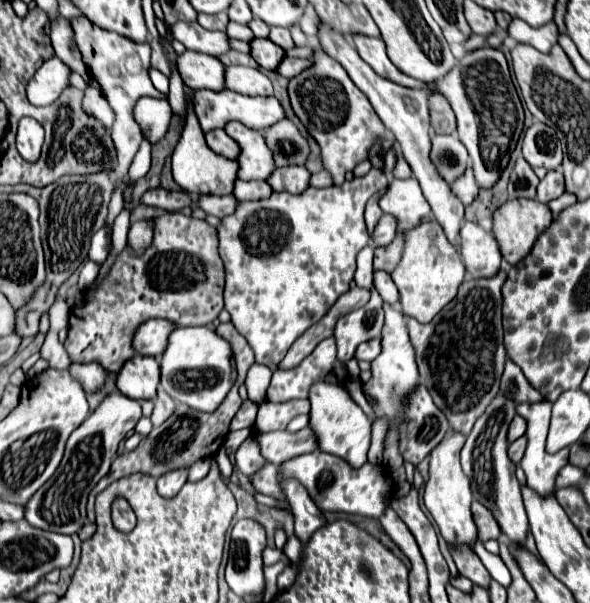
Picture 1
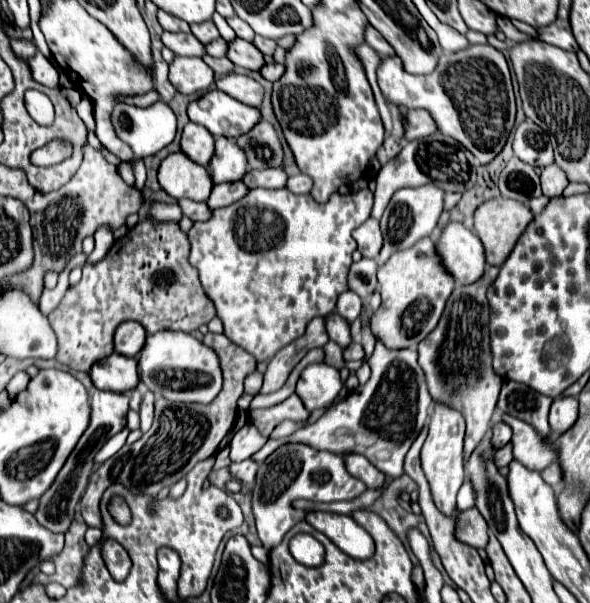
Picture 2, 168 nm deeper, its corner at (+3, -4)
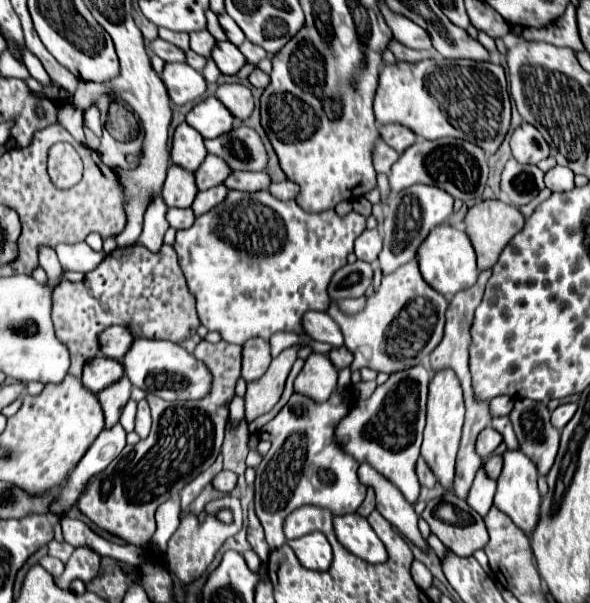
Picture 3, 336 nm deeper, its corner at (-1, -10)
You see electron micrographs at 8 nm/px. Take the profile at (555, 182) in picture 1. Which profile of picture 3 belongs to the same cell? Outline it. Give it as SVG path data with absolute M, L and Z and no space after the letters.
M556 166L546 172L544 182L552 192L568 192L574 186L574 174L564 166Z

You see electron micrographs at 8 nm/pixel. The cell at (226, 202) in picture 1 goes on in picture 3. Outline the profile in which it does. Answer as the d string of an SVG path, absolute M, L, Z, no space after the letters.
M168 208L168 222L172 228L180 230L180 228L188 228L192 226L192 222L196 220L194 212L190 208Z

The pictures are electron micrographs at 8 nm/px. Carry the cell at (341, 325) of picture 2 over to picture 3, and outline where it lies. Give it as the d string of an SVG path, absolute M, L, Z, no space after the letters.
M308 312L304 314L304 330L312 340L328 342L332 346L344 346L342 330L326 312Z

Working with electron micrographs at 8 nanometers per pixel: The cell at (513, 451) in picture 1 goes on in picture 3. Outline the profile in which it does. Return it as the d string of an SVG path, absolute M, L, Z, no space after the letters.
M494 454L494 456L490 456L488 458L488 462L484 464L484 468L486 468L486 472L488 472L488 476L490 478L498 478L500 476L500 470L502 470L502 456L500 454Z

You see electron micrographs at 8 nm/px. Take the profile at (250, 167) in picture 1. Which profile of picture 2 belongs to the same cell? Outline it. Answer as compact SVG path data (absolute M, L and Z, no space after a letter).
M218 136L214 142L214 156L208 162L208 172L212 172L212 182L234 182L240 180L248 166L246 166L246 156L244 152L228 138Z

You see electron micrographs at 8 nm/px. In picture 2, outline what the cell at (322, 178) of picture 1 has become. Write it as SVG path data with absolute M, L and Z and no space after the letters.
M298 174L298 176L290 176L288 178L288 184L286 188L294 194L308 194L312 190L312 180L304 174Z

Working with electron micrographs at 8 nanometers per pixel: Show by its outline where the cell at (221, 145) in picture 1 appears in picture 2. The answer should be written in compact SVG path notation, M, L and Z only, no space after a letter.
M188 122L182 130L180 150L188 154L188 158L192 158L196 164L206 166L214 154L214 138L204 126Z

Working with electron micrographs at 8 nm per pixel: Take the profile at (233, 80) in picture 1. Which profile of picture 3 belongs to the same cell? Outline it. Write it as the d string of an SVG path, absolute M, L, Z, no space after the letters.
M222 84L216 92L216 98L236 114L238 120L246 120L254 110L254 96L252 90L244 84Z

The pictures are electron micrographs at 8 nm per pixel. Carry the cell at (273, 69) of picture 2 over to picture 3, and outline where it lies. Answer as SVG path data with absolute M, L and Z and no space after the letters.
M260 68L254 70L254 72L248 76L248 80L250 80L250 84L256 86L256 88L266 88L266 86L270 84L270 76L268 76L266 72L262 72Z

